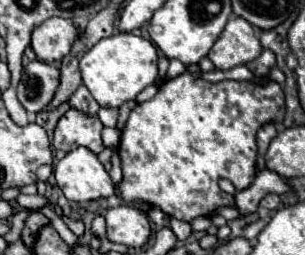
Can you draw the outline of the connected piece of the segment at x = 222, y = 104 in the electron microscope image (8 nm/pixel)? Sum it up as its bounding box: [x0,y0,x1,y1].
[117,73,285,221]

